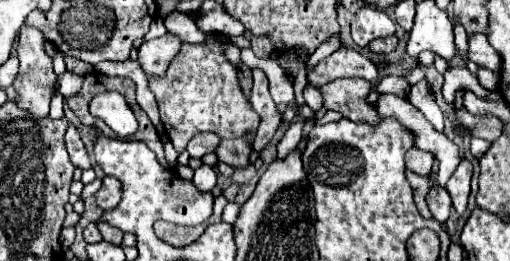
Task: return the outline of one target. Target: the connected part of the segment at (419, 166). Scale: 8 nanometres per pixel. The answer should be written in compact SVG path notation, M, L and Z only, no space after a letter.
M410 148L410 152L406 152L406 166L416 174L430 174L432 164L434 156L430 152L422 152L418 148Z

